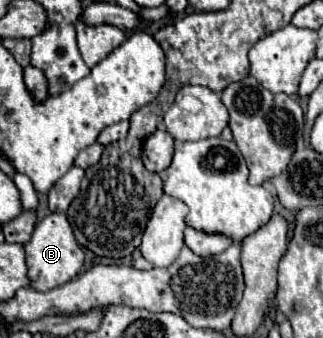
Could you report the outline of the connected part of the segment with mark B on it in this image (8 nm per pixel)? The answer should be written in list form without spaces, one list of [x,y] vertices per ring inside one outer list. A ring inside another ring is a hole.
[[[48,214],[40,224],[36,224],[34,234],[30,242],[24,246],[24,250],[26,250],[30,288],[38,292],[48,292],[52,288],[66,284],[80,272],[84,264],[84,252],[72,234],[72,228],[68,226],[66,214]]]

